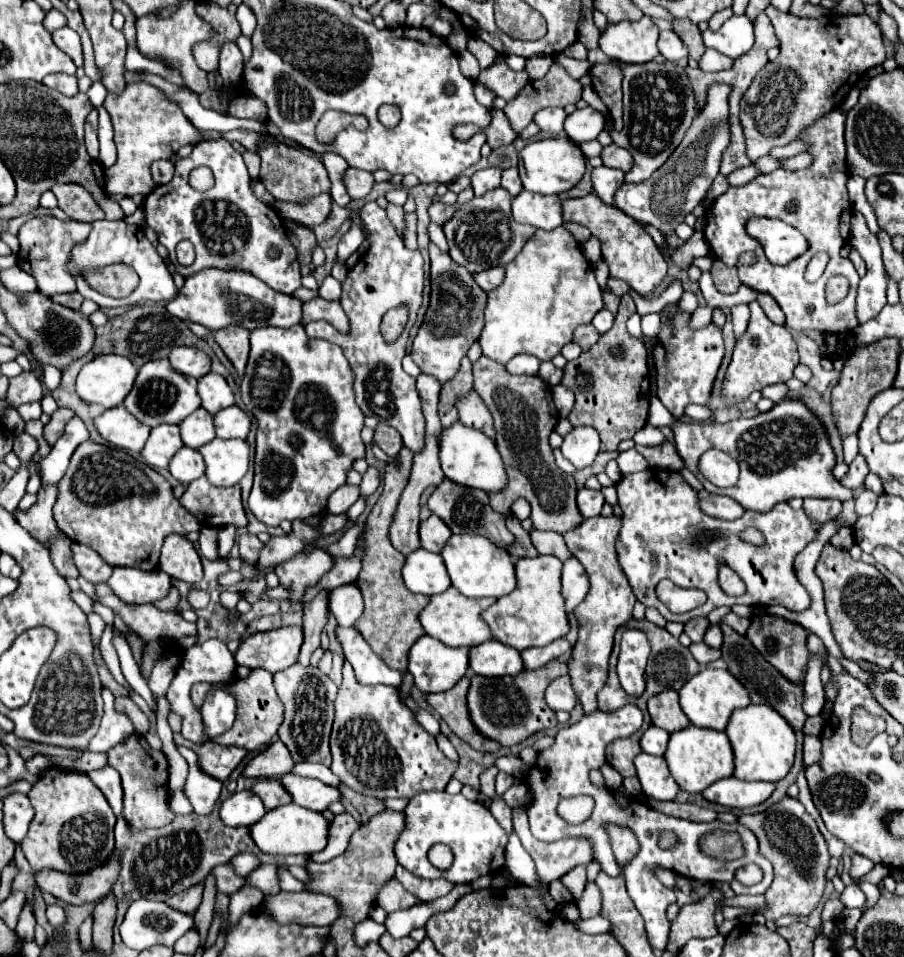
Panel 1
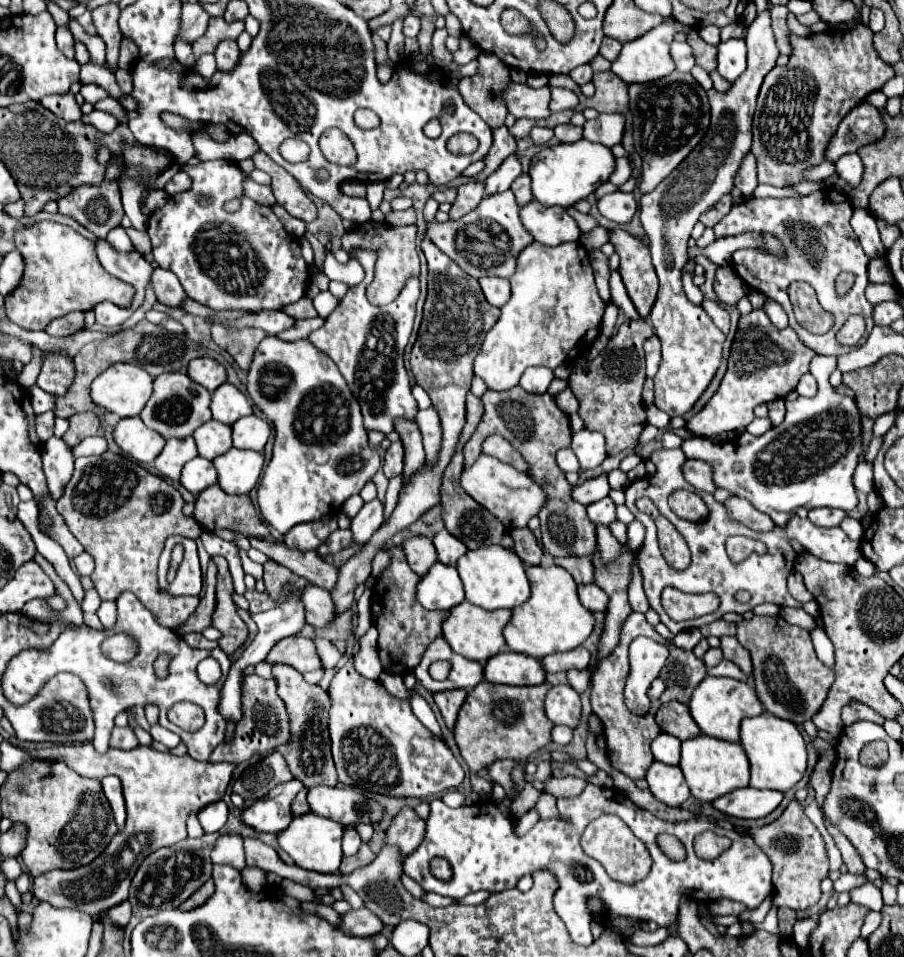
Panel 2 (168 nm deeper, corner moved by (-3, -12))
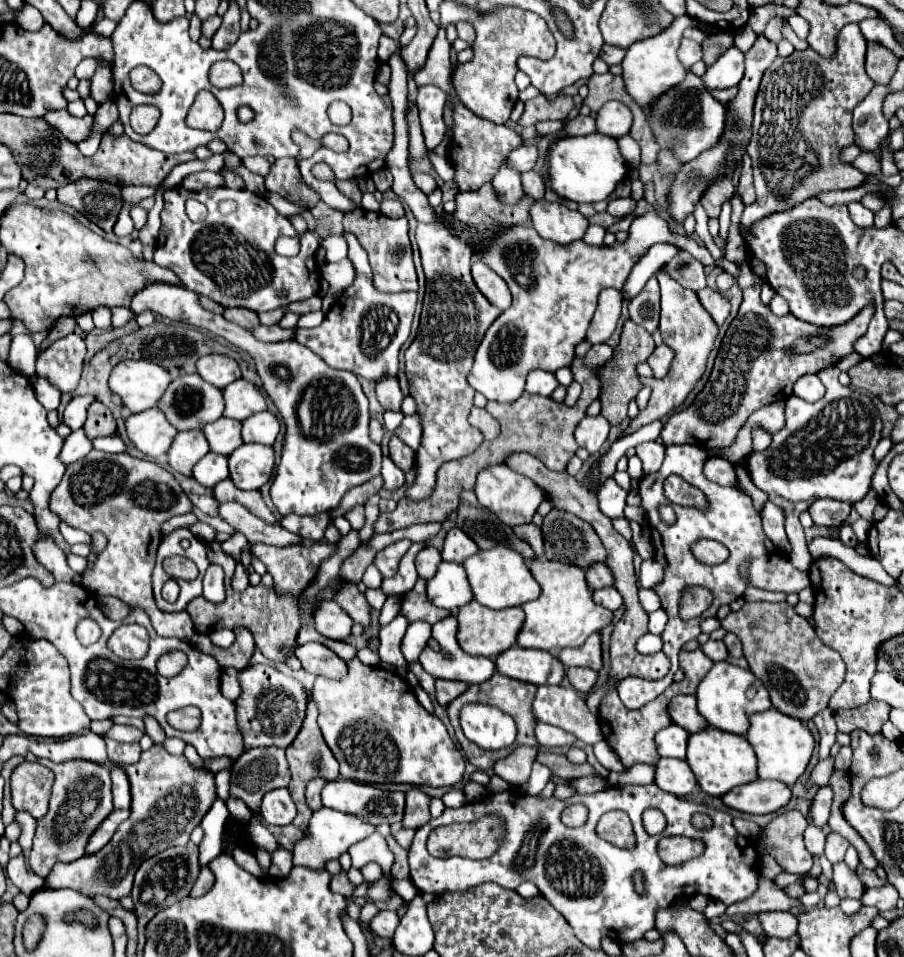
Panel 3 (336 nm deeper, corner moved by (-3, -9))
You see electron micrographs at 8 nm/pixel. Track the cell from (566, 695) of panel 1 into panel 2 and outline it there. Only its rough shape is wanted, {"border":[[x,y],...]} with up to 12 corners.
{"border":[[571,685],[551,687],[545,713],[555,725],[575,727],[581,701]]}

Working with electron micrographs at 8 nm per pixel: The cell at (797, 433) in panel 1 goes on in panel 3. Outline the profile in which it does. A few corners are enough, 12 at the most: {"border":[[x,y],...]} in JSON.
{"border":[[819,372],[785,428],[747,456],[785,512],[789,560],[811,568],[799,514],[869,492],[883,430],[867,394]]}

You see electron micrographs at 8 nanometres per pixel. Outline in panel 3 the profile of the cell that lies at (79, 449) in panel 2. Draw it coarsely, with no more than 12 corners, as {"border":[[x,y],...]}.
{"border":[[117,434],[93,440],[97,450],[127,452],[125,442]]}

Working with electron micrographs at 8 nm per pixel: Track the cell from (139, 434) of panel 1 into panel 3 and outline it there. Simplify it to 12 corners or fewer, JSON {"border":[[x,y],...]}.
{"border":[[159,408],[131,414],[127,434],[151,458],[167,454],[177,430]]}

